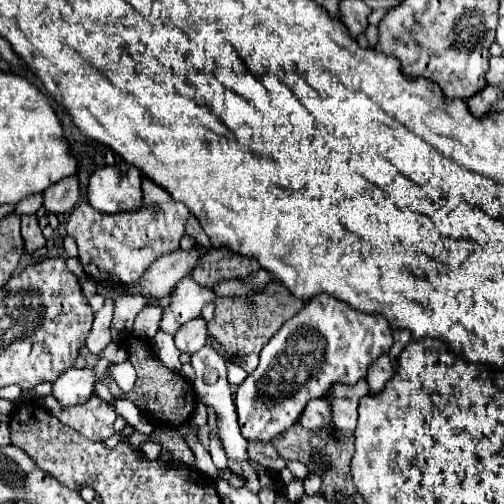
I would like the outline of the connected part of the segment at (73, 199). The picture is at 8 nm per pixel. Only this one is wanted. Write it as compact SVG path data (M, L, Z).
M65 177L59 183L51 185L45 193L45 209L53 213L67 213L79 199L79 177Z

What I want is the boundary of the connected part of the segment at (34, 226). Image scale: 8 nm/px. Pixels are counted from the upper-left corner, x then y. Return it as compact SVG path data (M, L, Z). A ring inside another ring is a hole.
M21 215L21 235L25 239L25 249L29 253L45 247L45 237L41 233L37 215Z

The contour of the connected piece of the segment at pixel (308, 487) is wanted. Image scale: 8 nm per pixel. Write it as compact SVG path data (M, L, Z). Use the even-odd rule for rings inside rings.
M309 473L309 475L305 477L303 485L305 485L305 493L307 493L307 495L317 495L317 493L321 491L321 477Z

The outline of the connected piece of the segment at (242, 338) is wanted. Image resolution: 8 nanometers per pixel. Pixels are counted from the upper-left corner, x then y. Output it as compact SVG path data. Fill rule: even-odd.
M281 283L269 285L263 293L255 293L249 297L253 305L247 305L245 299L235 297L221 297L215 301L215 319L207 323L207 329L211 337L215 337L225 349L229 359L243 367L247 373L253 373L259 365L259 353L263 345L281 329L281 325L293 317L305 303L301 299L295 299L289 289Z

